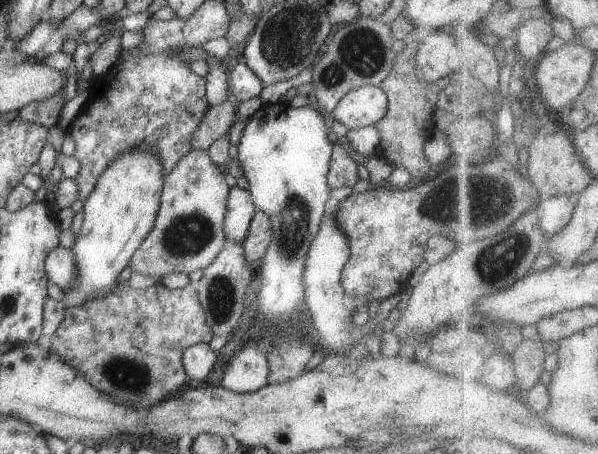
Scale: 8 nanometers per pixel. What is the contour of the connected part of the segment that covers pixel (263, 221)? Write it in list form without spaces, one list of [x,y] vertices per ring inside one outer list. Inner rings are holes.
[[[257,210],[254,213],[247,237],[241,242],[249,263],[260,260],[265,255],[272,238],[272,227],[271,220],[264,211]]]

